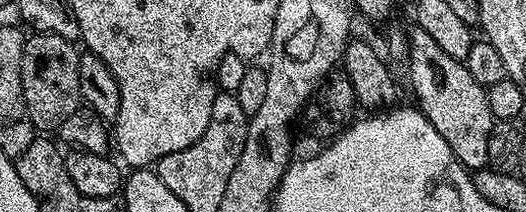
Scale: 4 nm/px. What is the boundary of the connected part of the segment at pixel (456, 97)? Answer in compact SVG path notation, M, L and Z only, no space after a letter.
M413 27L410 43L406 48L408 72L412 75L412 88L416 91L415 103L425 118L446 138L446 146L469 170L489 167L488 143L492 133L494 117L490 110L486 88L475 81L464 62L450 58L426 34L426 30Z

